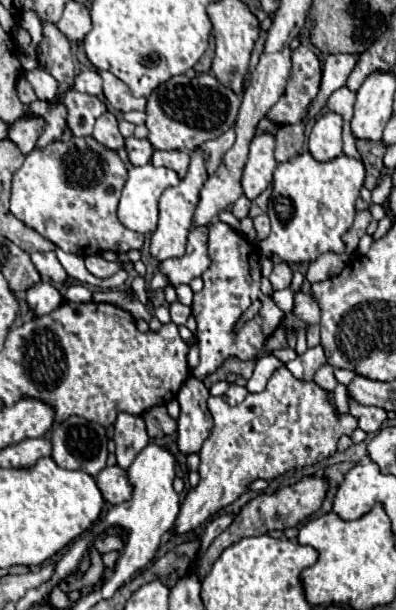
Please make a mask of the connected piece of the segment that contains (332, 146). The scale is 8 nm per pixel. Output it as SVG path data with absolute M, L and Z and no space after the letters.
M326 111L310 131L308 149L314 159L330 161L342 155L342 115Z

